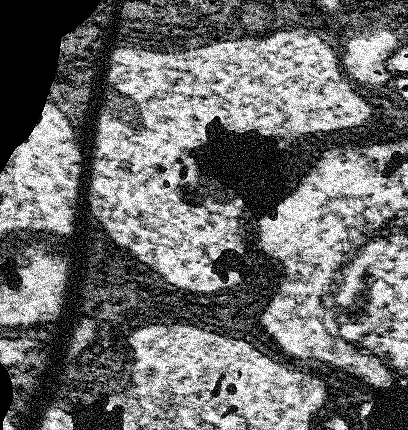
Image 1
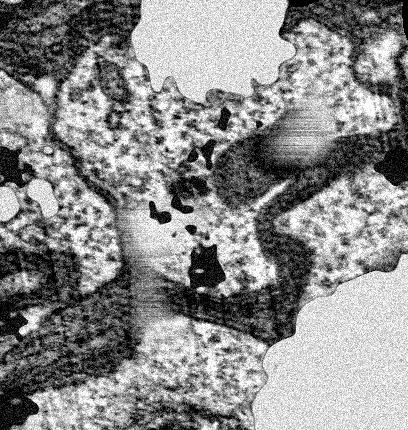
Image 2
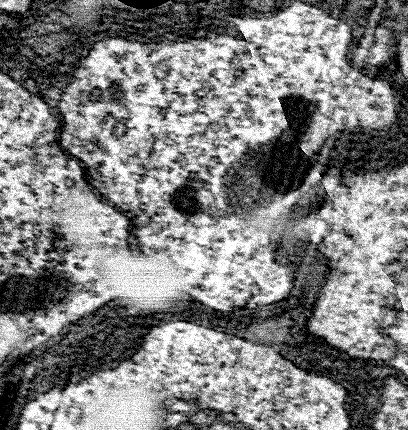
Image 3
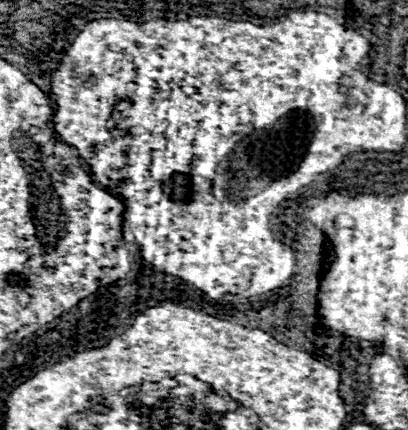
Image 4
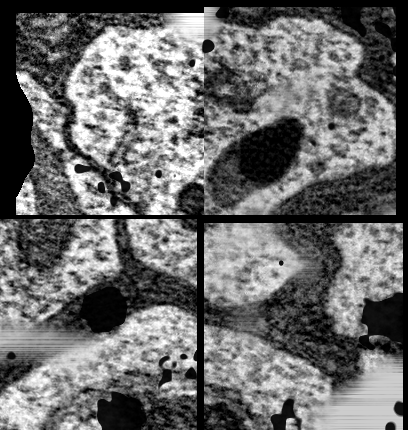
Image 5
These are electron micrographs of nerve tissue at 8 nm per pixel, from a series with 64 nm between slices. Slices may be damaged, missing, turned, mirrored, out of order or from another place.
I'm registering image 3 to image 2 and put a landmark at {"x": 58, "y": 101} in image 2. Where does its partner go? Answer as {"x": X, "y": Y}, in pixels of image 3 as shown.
{"x": 65, "y": 113}

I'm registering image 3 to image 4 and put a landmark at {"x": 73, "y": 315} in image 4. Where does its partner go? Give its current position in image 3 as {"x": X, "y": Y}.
{"x": 80, "y": 327}

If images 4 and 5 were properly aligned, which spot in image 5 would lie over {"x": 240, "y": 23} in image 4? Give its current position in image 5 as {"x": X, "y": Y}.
{"x": 228, "y": 29}

